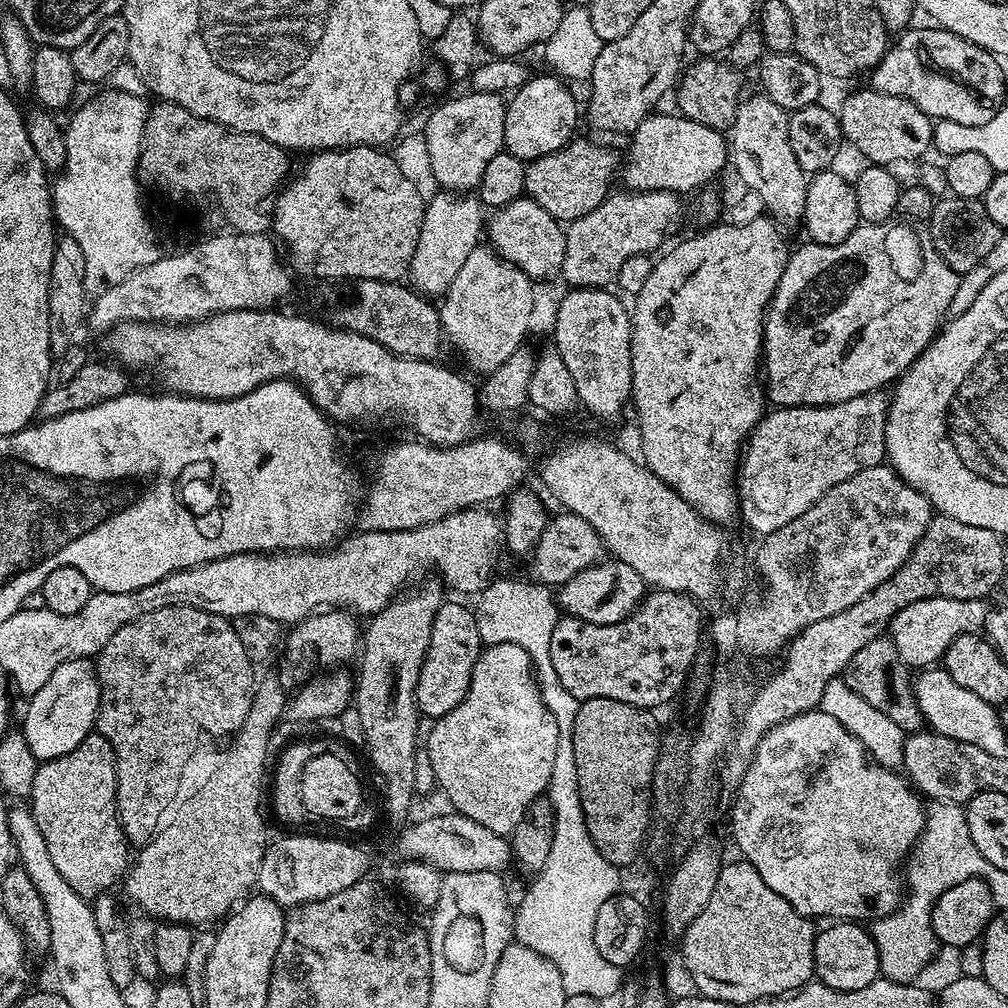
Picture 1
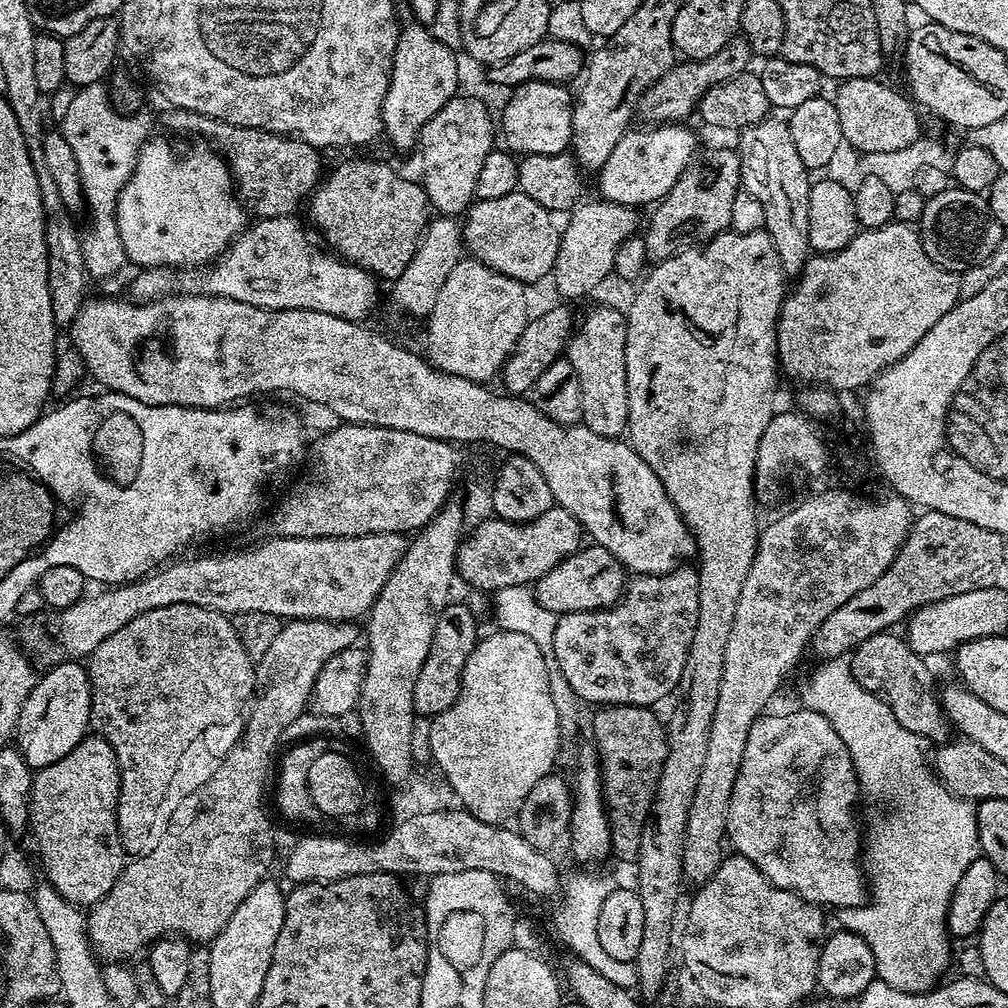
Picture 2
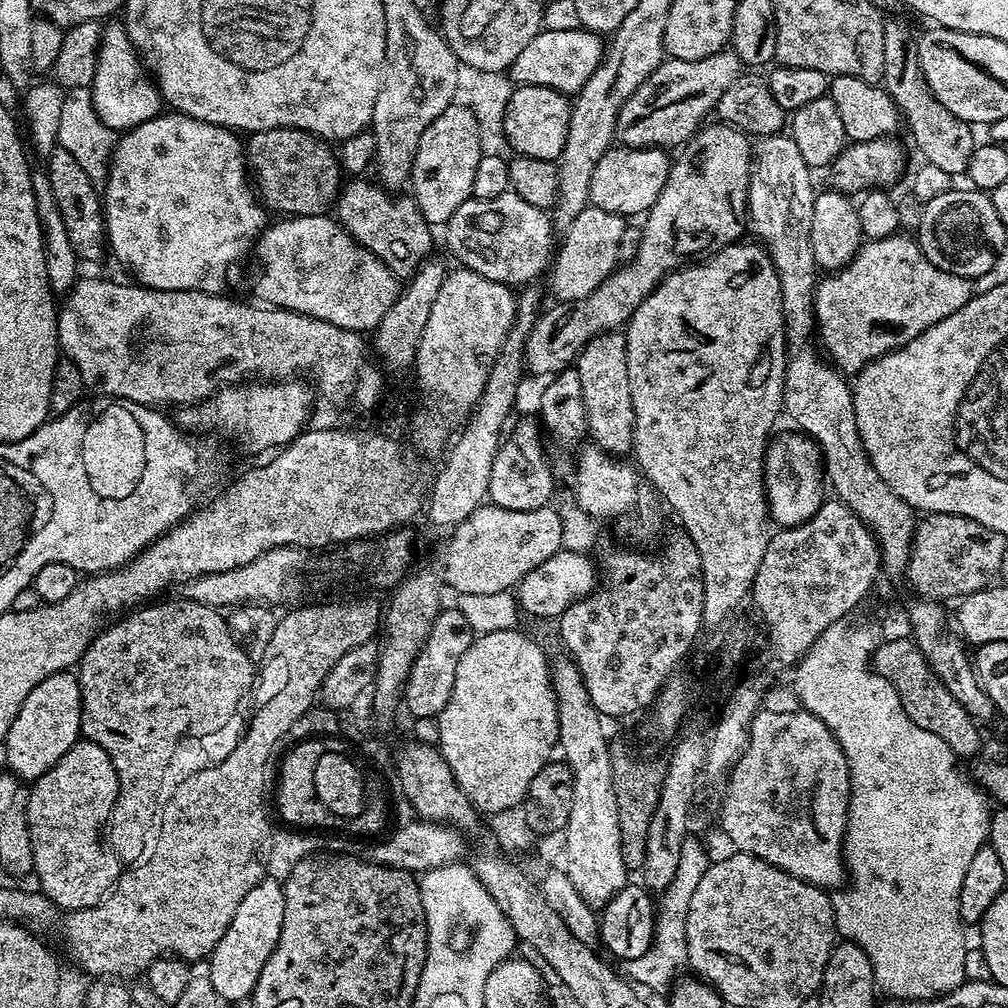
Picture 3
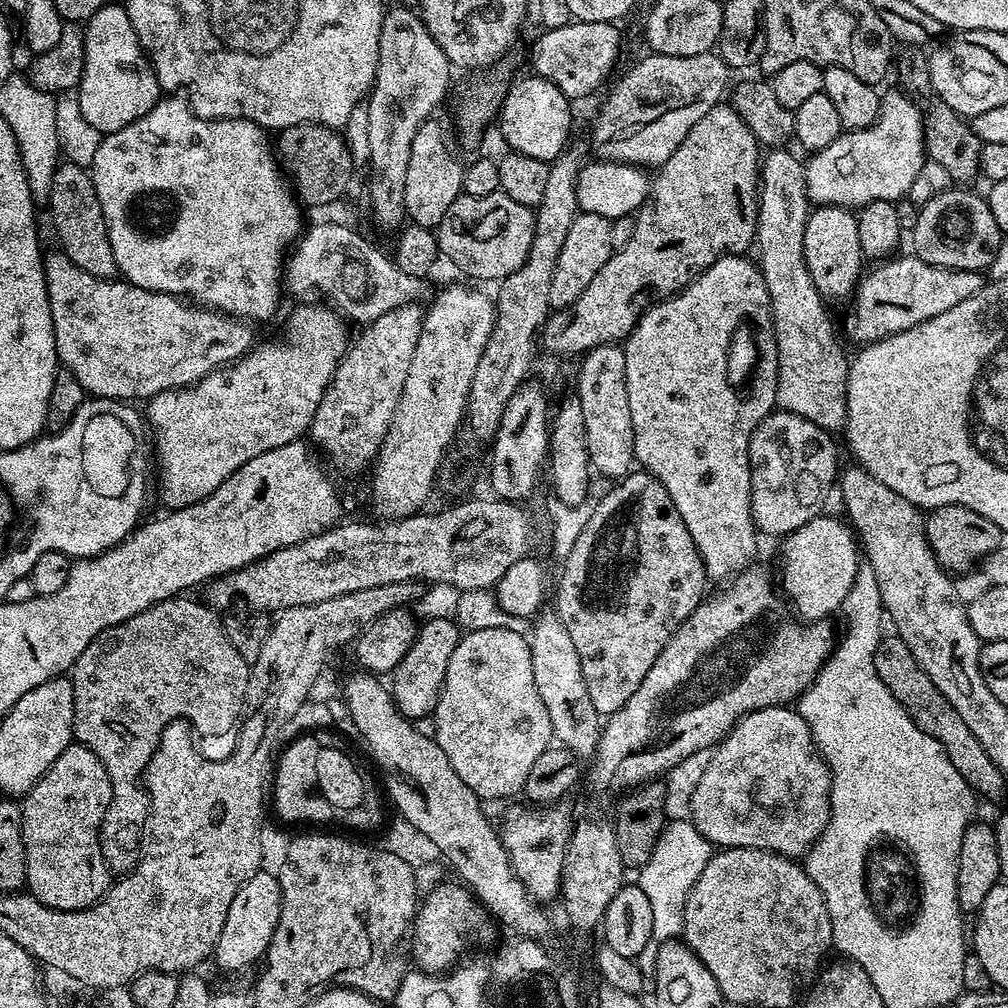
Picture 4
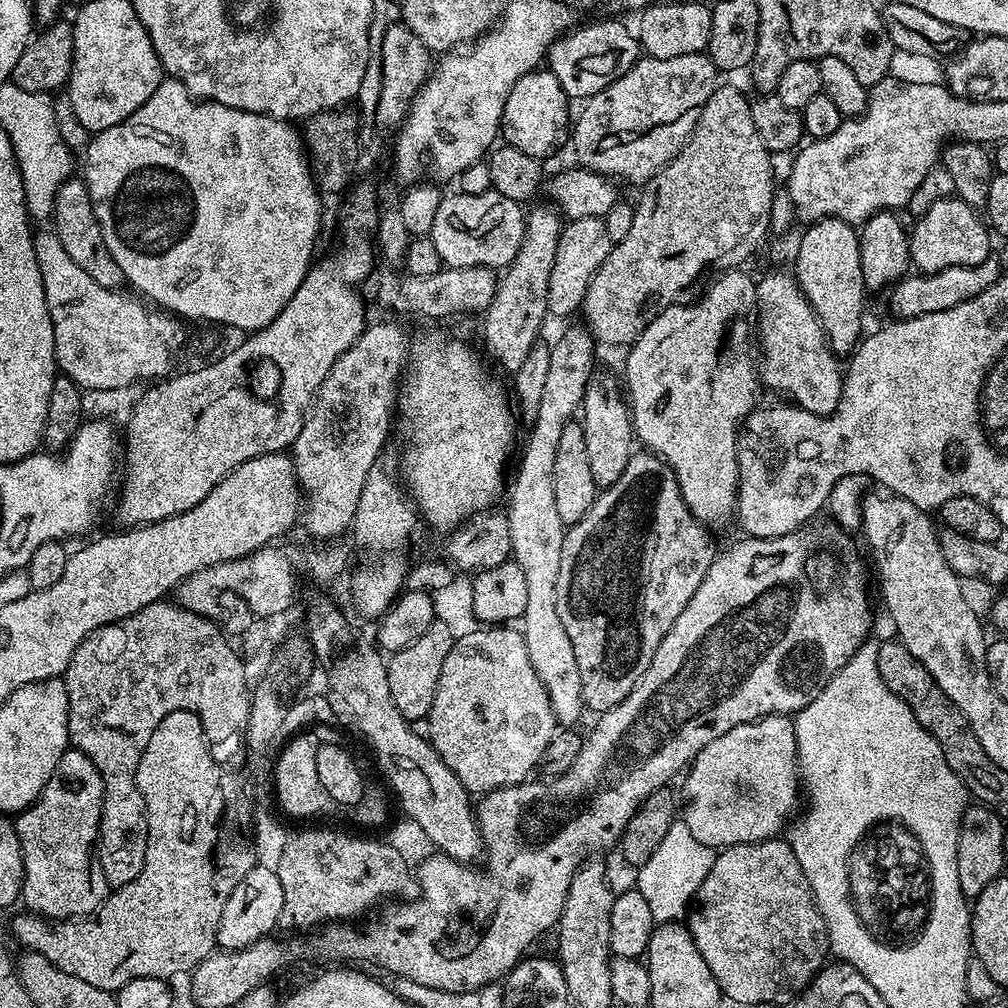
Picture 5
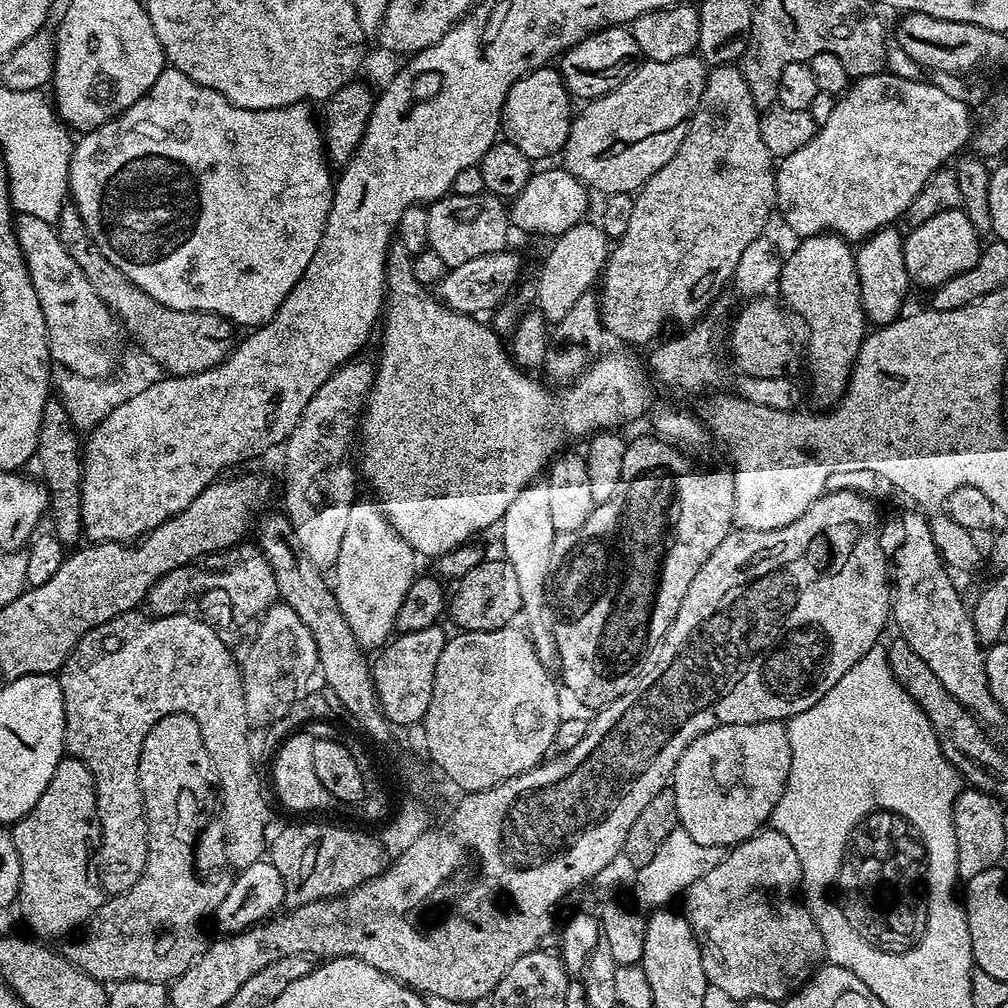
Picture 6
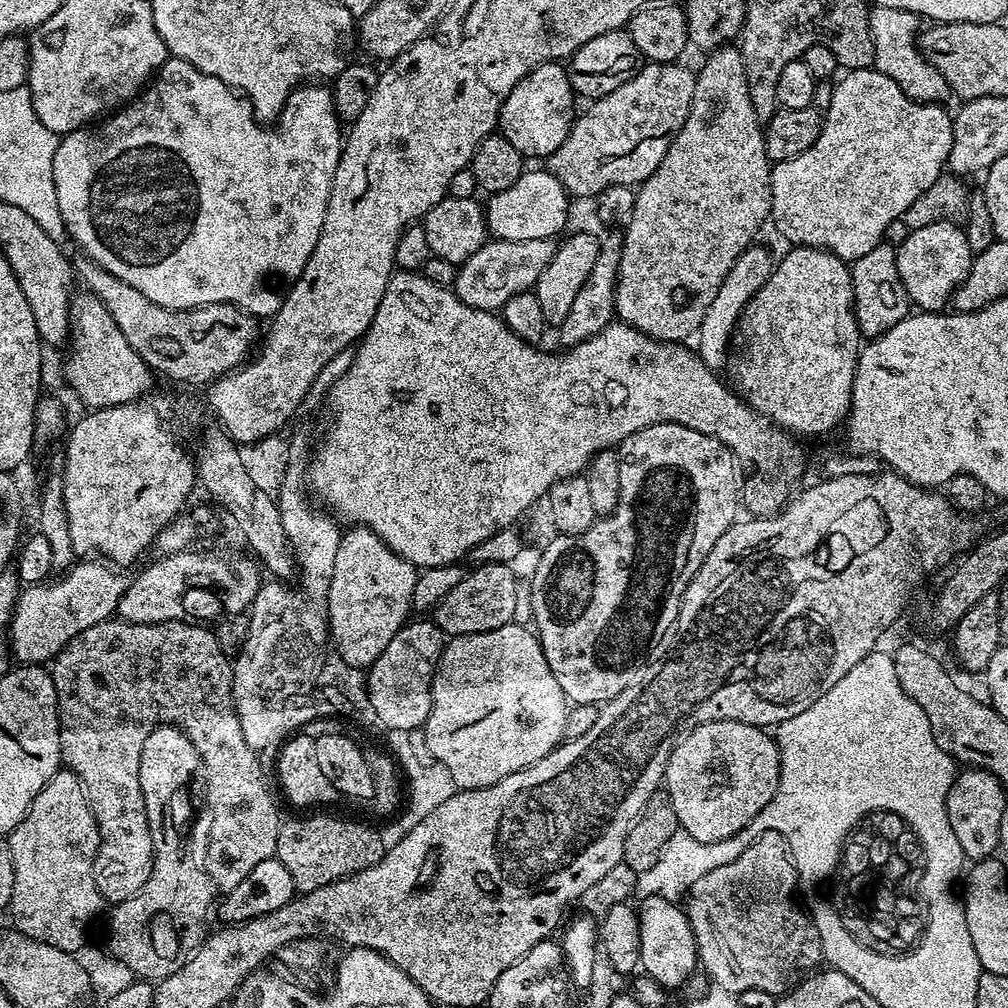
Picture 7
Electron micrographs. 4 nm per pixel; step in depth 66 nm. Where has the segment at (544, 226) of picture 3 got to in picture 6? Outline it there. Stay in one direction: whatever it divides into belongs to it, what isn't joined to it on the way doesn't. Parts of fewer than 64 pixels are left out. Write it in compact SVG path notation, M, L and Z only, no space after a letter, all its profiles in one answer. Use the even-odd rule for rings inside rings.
M485 194L482 196L441 196L427 205L430 234L428 248L446 262L446 266L457 268L470 258L482 258L482 254L494 254L509 247L508 232L510 221L508 208L501 197Z

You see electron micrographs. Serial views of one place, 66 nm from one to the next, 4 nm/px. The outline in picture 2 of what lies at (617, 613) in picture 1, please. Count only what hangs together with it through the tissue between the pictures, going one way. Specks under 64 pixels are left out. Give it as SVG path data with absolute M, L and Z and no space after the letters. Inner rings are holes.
M584 546L579 552L566 557L558 566L554 566L554 570L546 573L541 580L537 580L534 585L536 593L536 601L542 606L546 606L546 610L557 614L566 612L597 612L599 608L609 608L623 596L626 587L626 569L618 563L614 558L614 554L610 554L599 546Z

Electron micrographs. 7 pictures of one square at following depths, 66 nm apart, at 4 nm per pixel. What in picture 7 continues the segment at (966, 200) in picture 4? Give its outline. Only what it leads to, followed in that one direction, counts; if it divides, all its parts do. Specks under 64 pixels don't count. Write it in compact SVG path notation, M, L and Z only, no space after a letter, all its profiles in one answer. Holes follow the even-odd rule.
M934 222L931 226L911 229L908 237L896 248L898 278L902 278L902 286L906 286L909 301L922 312L947 309L956 287L970 270L973 255L961 225Z

